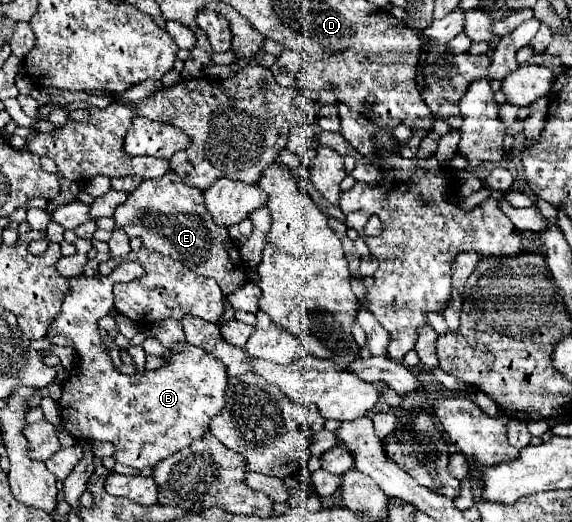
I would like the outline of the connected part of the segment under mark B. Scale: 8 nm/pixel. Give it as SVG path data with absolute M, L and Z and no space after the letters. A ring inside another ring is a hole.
M80 272L68 278L68 282L70 292L64 294L60 304L62 310L50 322L48 336L62 334L70 338L82 368L74 368L68 382L62 386L60 428L70 432L76 440L108 440L118 444L114 458L130 468L152 468L172 452L190 446L208 430L210 420L224 408L226 366L212 354L184 342L180 348L168 350L162 368L122 374L112 364L110 350L102 344L98 332L98 320L114 306L114 280L102 274L86 276Z

